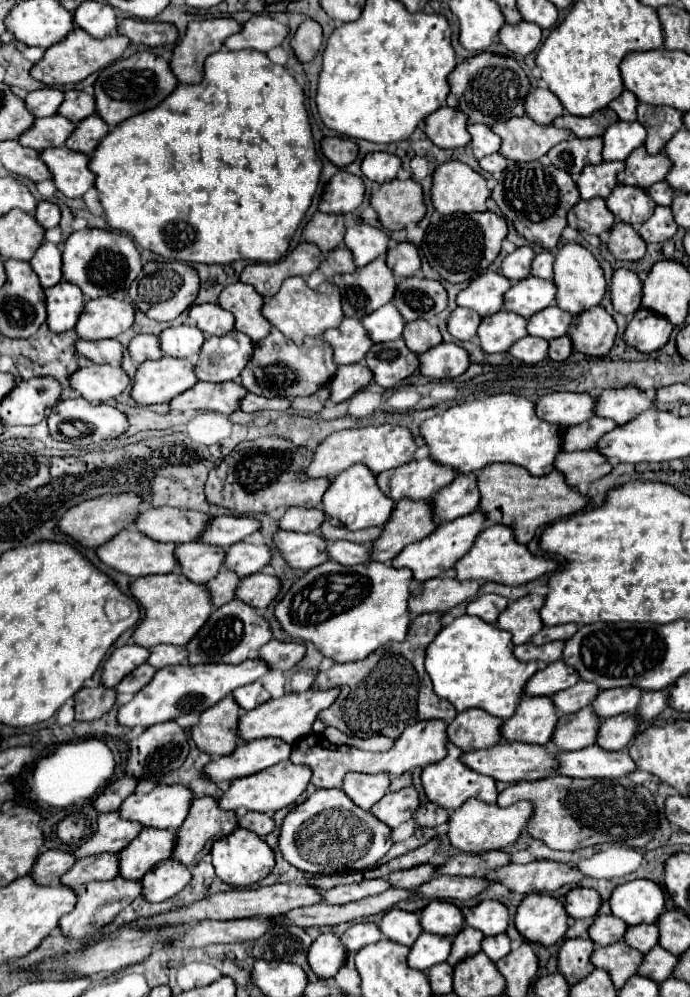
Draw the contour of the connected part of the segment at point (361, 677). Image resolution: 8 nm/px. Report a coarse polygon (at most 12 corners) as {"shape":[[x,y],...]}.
{"shape":[[422,613],[406,641],[320,671],[342,689],[320,719],[346,735],[396,739],[426,719],[452,723],[434,695],[426,647],[442,629]]}

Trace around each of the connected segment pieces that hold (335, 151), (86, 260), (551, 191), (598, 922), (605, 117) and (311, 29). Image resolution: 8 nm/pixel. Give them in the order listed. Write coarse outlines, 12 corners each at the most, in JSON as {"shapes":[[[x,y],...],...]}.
{"shapes":[[[324,137],[320,149],[336,167],[356,159],[358,145],[344,137]],[[86,227],[62,251],[62,277],[86,299],[118,297],[142,271],[124,233]],[[506,167],[492,199],[522,237],[554,249],[580,201],[566,171]],[[596,915],[588,935],[596,945],[618,943],[628,925],[614,915]],[[604,107],[588,117],[564,111],[552,125],[576,137],[600,137],[618,115]],[[302,21],[290,39],[300,63],[312,61],[322,45],[322,27]]]}

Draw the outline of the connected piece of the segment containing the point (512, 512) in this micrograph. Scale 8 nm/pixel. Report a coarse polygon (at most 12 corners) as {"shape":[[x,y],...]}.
{"shape":[[560,471],[478,473],[480,511],[524,545],[590,501]]}

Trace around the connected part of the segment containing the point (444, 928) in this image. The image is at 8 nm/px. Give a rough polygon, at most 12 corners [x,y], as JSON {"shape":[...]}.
{"shape":[[430,901],[420,911],[428,933],[452,937],[464,927],[460,907]]}

